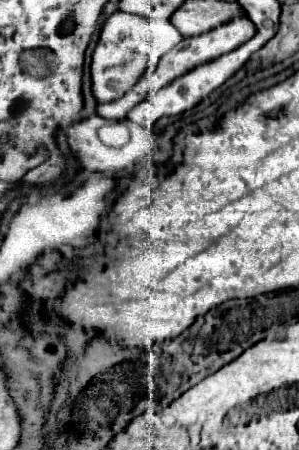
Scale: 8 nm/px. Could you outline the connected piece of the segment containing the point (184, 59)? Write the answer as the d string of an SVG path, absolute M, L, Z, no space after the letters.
M236 17L236 21L228 21L228 23L224 23L224 25L220 25L220 27L212 29L212 31L208 31L208 33L194 35L194 37L184 37L184 41L180 41L180 45L174 45L168 53L164 53L164 55L160 57L160 61L158 61L154 73L144 71L142 77L138 79L138 83L136 83L126 95L122 95L120 99L110 101L110 103L98 103L96 113L98 113L100 117L106 117L106 119L126 119L128 111L130 111L134 105L138 105L140 101L144 101L144 99L148 97L148 93L158 91L160 87L168 85L168 83L174 81L176 77L188 73L190 69L194 69L194 67L198 67L198 65L202 65L202 63L208 63L208 61L212 61L212 59L216 59L216 57L220 57L220 55L224 55L224 53L230 53L232 49L236 49L238 45L242 45L244 41L248 41L252 35L254 35L254 25L252 25L252 21L250 21L248 17Z

